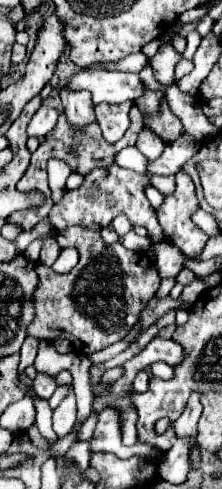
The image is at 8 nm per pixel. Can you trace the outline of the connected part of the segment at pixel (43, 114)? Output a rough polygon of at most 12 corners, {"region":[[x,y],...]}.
{"region":[[42,105],[28,123],[28,137],[44,137],[54,129],[58,111]]}

